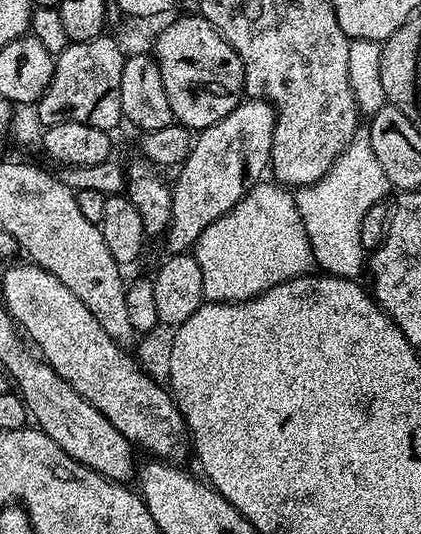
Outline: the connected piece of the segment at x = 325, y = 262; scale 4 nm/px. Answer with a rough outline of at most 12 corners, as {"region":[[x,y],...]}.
{"region":[[360,123],[294,200],[314,263],[364,271],[363,222],[392,184]]}

